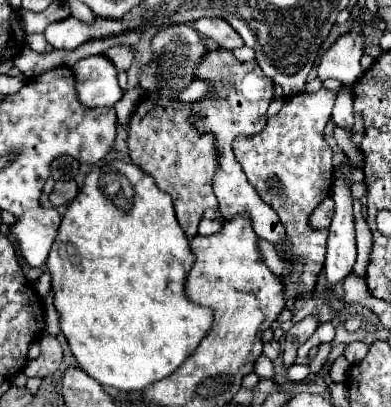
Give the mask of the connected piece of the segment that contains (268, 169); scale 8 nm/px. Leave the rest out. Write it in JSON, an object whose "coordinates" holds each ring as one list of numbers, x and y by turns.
{"coordinates":[[323,87,317,93,291,95,281,111,267,121,267,127,261,133,239,135,233,143,235,159,241,163,247,181,255,187,259,197,275,209,287,229,287,235,291,235,287,245,295,259,291,259,293,273,283,277,287,299,311,295,325,261,329,231,311,231,307,219,311,211,331,193,333,153,329,143,323,139,323,129,331,119,337,93,339,91,329,91]]}

